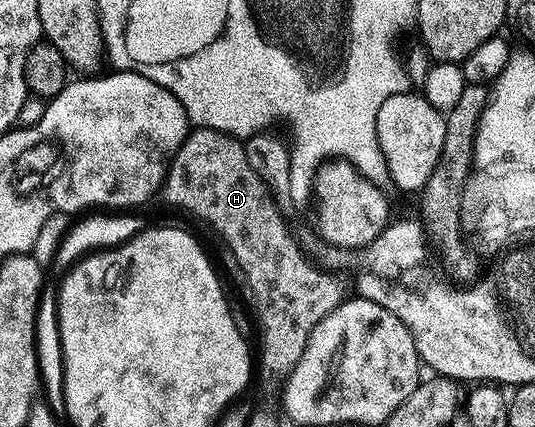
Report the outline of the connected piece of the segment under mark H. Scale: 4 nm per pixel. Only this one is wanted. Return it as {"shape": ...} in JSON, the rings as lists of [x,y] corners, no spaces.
{"shape":[[[192,128],[181,147],[172,157],[165,174],[165,184],[161,189],[162,196],[167,196],[171,205],[208,221],[223,236],[225,244],[231,248],[237,264],[247,276],[247,285],[255,296],[255,309],[259,312],[259,325],[263,328],[263,356],[258,356],[257,363],[261,368],[270,368],[271,361],[283,361],[276,370],[282,381],[297,367],[297,359],[309,343],[309,335],[329,311],[333,311],[344,300],[345,293],[339,286],[340,278],[324,272],[320,266],[312,264],[302,252],[292,230],[287,230],[284,214],[275,205],[275,197],[266,182],[258,177],[257,172],[249,167],[244,151],[244,142],[238,137],[231,137],[216,129]]]}

